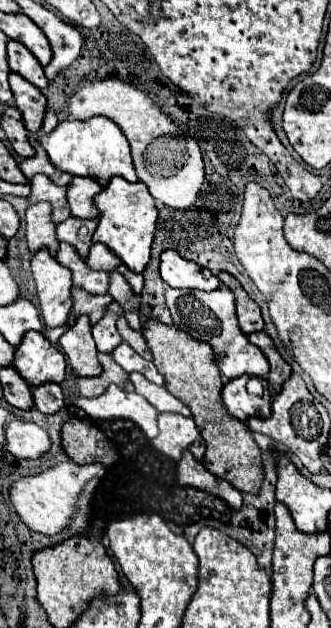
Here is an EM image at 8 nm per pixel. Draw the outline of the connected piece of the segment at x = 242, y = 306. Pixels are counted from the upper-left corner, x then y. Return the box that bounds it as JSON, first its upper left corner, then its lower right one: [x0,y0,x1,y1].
[218,272,264,334]

